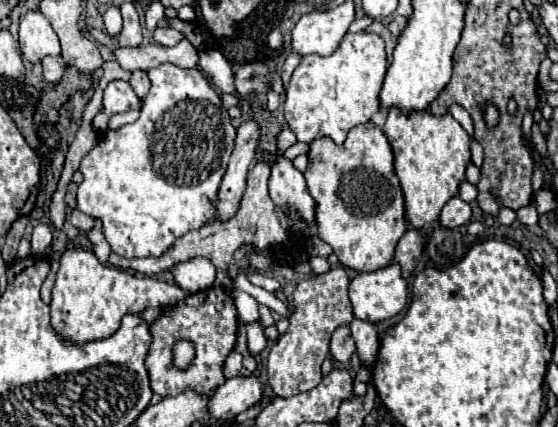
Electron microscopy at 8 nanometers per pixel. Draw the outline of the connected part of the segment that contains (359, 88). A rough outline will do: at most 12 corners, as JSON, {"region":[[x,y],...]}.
{"region":[[346,34],[302,56],[284,118],[340,146],[380,108],[384,40]]}

